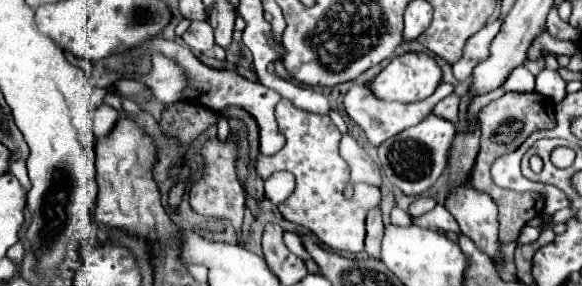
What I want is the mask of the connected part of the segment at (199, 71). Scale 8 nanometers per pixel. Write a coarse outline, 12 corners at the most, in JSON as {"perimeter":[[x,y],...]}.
{"perimeter":[[147,41],[189,73],[183,101],[215,113],[239,105],[259,123],[261,153],[285,137],[279,95],[229,69],[203,65],[177,41]]}

